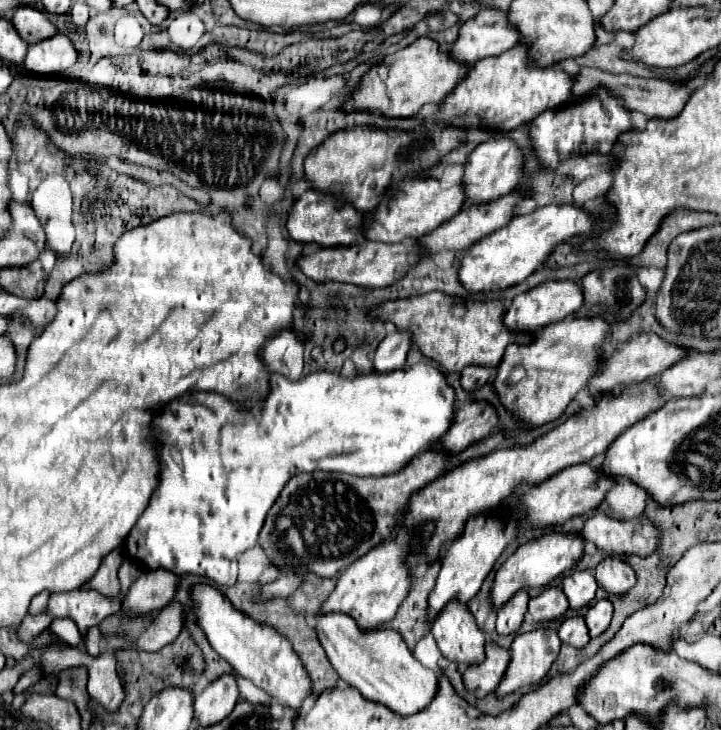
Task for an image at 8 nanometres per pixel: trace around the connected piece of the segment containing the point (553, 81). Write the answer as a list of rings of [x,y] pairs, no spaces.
[[[519,43],[499,57],[477,61],[477,65],[469,69],[467,77],[441,103],[443,123],[513,131],[521,123],[527,123],[541,115],[545,109],[565,105],[571,99],[573,81],[577,81],[575,75],[563,71],[559,63],[551,67],[533,65],[529,61],[527,45]]]

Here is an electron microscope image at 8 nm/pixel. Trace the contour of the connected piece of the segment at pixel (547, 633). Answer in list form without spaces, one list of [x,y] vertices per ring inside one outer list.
[[[539,627],[529,633],[517,633],[511,643],[511,661],[507,665],[507,671],[505,671],[499,687],[495,689],[495,695],[505,697],[521,687],[537,685],[539,681],[543,681],[547,677],[553,661],[559,655],[559,645],[561,645],[561,639],[557,637],[557,631],[553,627]]]

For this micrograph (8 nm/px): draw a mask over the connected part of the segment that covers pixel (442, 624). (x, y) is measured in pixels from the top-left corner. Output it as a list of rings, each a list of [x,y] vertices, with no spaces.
[[[449,601],[449,605],[435,617],[431,629],[437,647],[443,657],[461,665],[481,663],[485,653],[485,635],[475,623],[473,613],[461,601]]]

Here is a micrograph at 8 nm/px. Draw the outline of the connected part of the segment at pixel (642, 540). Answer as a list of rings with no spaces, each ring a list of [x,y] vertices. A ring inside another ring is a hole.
[[[595,513],[583,525],[581,537],[593,541],[601,551],[649,557],[659,545],[661,529],[647,521],[645,515],[635,519],[615,519],[607,513]]]

